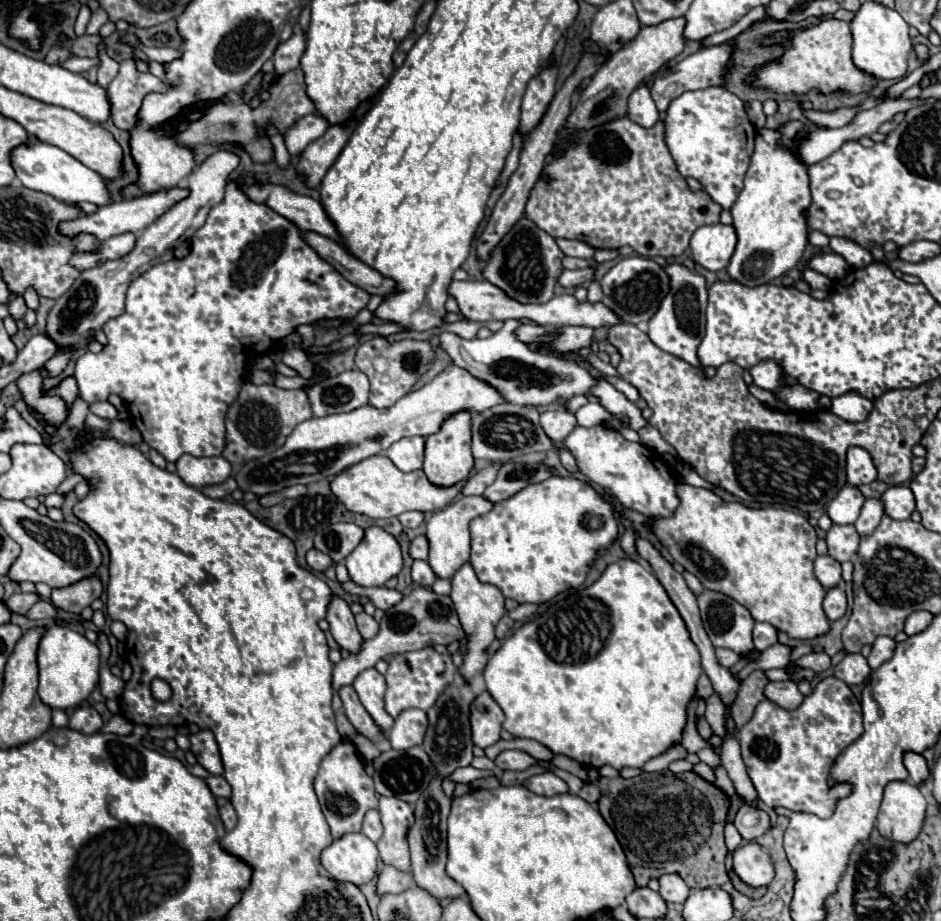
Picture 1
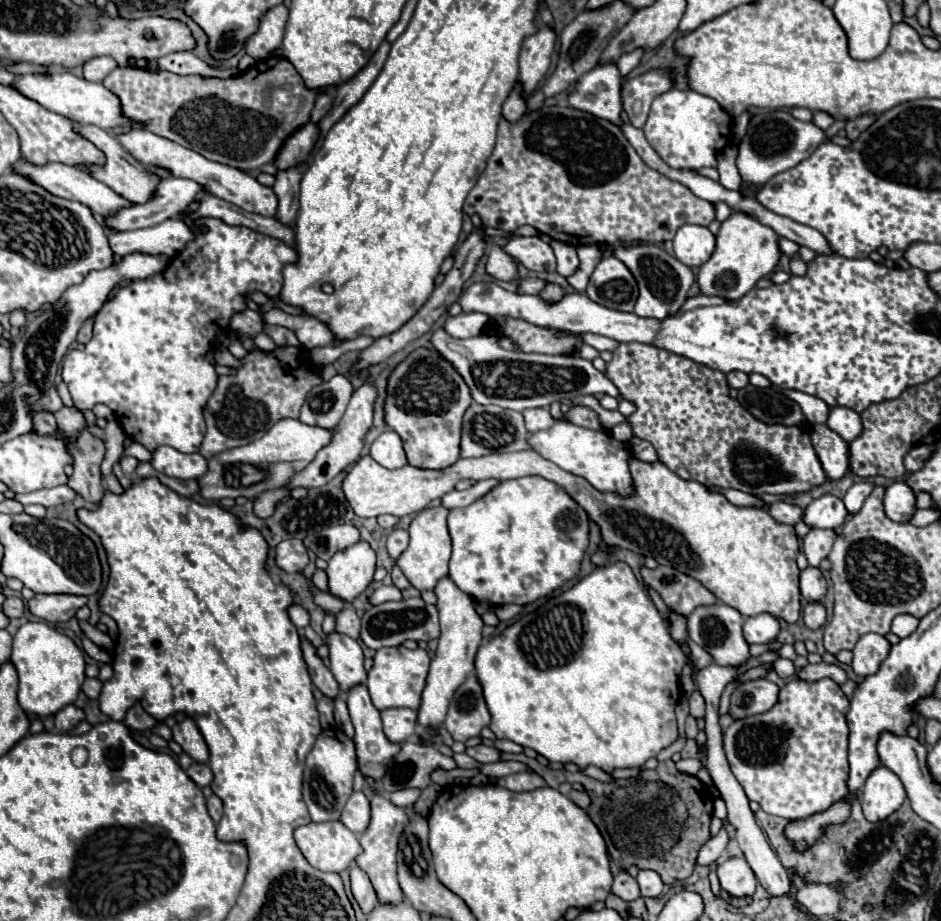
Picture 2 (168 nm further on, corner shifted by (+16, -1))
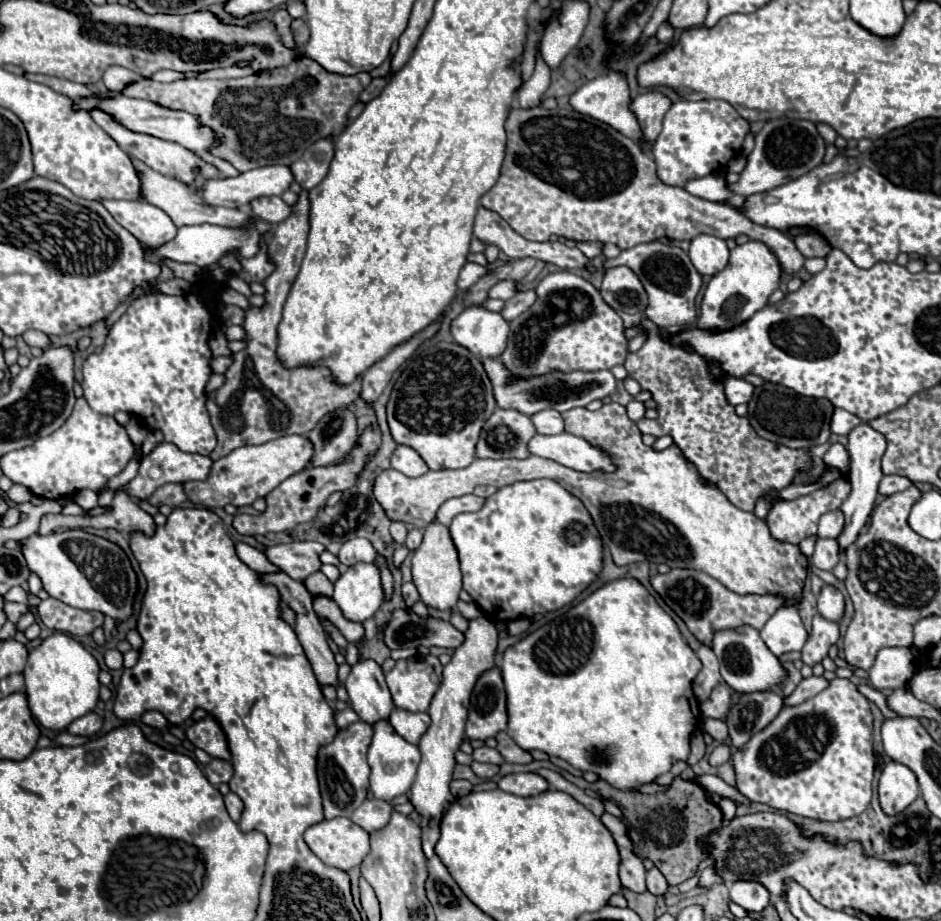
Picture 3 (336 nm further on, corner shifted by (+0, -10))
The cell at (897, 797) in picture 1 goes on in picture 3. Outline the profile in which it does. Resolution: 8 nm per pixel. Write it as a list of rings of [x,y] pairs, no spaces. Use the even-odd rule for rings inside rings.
[[[888,760],[882,766],[878,784],[880,804],[886,814],[898,814],[900,810],[908,808],[920,794],[916,774],[896,760]]]

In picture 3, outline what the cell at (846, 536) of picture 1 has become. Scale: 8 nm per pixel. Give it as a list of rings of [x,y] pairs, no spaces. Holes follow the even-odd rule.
[[[818,538],[816,540],[816,548],[814,548],[814,556],[812,556],[812,564],[816,568],[822,568],[822,570],[832,570],[838,562],[840,562],[842,554],[836,546],[836,540],[828,538]]]

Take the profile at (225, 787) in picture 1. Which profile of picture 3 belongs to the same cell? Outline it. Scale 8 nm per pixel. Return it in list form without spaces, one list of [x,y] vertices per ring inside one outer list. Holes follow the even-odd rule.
[[[212,758],[210,764],[204,766],[204,774],[212,784],[220,784],[220,782],[228,782],[232,778],[232,764],[228,760],[220,760],[220,758]]]

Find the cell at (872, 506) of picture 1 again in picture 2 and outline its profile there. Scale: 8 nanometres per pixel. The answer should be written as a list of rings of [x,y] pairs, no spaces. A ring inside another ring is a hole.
[[[860,481],[860,483],[854,483],[854,485],[848,489],[848,493],[844,495],[844,505],[846,505],[846,509],[848,509],[850,515],[856,515],[856,513],[862,509],[862,505],[864,505],[866,497],[870,495],[872,487],[874,487],[872,483]]]

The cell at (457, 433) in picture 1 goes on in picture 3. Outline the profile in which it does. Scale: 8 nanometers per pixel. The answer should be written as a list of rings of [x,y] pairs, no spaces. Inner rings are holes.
[[[456,342],[422,348],[394,382],[386,404],[394,442],[414,448],[430,470],[468,466],[474,460],[480,430],[494,410],[494,390],[482,360]]]

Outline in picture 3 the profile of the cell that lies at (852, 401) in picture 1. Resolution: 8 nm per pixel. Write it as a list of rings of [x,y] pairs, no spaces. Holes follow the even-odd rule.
[[[862,422],[860,426],[856,426],[848,434],[848,452],[850,452],[850,472],[848,472],[848,478],[850,478],[850,484],[852,484],[852,492],[850,492],[850,496],[840,506],[840,510],[842,510],[844,518],[846,518],[844,530],[836,538],[838,546],[840,546],[840,552],[844,552],[858,538],[860,530],[868,522],[868,516],[870,516],[870,512],[874,508],[874,502],[876,502],[876,496],[878,496],[878,482],[884,476],[882,468],[880,468],[880,458],[882,458],[884,450],[886,450],[886,438],[884,438],[884,434],[880,434],[878,430],[874,430],[866,422]]]

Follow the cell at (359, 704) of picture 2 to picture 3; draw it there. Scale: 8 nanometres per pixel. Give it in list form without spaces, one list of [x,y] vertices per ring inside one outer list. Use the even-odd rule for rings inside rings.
[[[382,720],[378,724],[374,724],[374,738],[372,738],[372,744],[368,748],[368,764],[372,768],[372,774],[370,774],[370,790],[374,794],[374,798],[378,800],[394,800],[396,796],[400,794],[406,794],[416,778],[416,768],[418,768],[418,762],[420,762],[420,750],[418,746],[406,742],[404,738],[400,738],[390,722]]]

